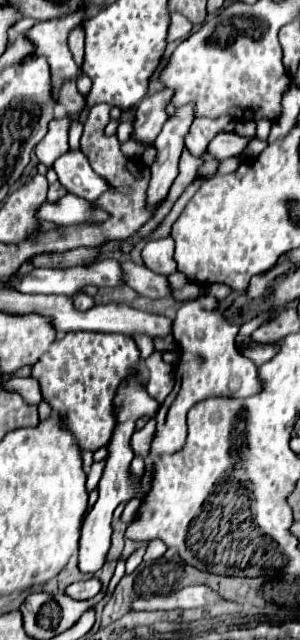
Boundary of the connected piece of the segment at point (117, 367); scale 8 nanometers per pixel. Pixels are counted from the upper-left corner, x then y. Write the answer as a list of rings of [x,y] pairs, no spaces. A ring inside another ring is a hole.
[[[74,331],[50,345],[50,351],[32,367],[30,377],[40,381],[42,397],[52,411],[66,415],[66,425],[76,435],[80,449],[94,453],[108,445],[114,429],[112,399],[124,377],[138,369],[138,363],[140,353],[132,337],[122,333]]]

